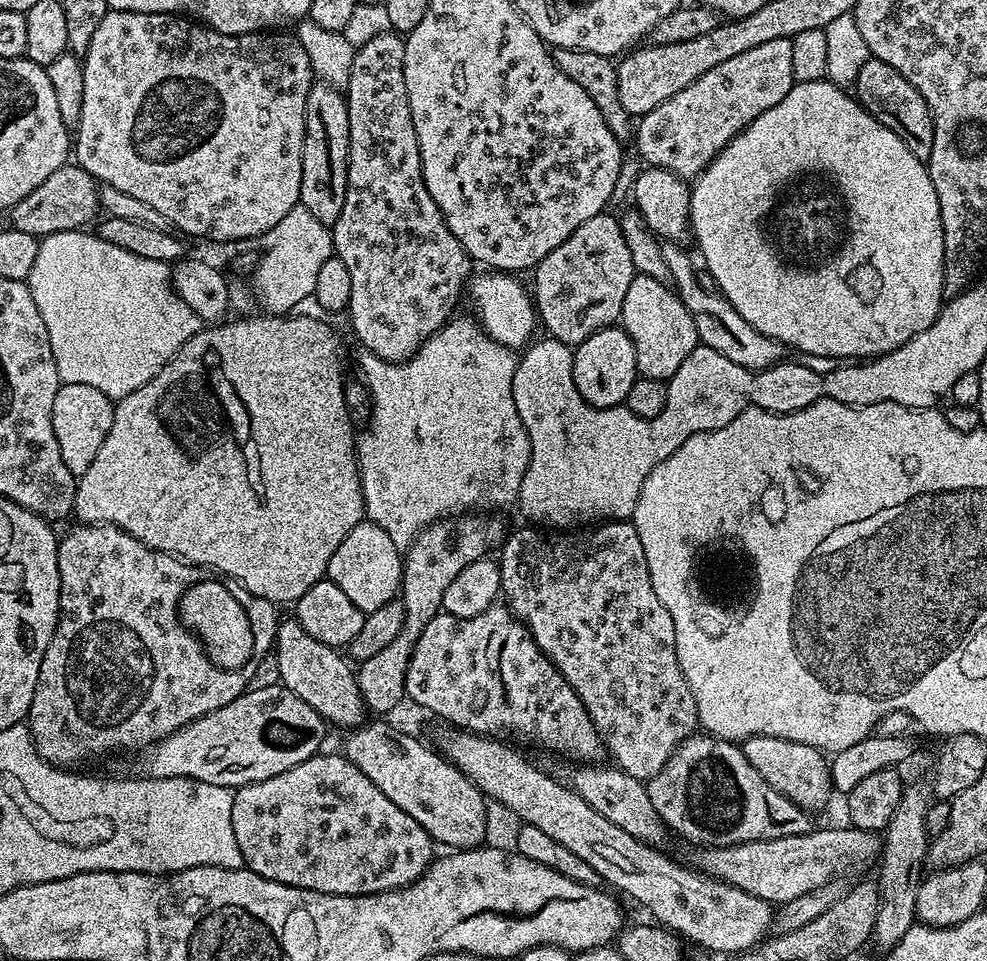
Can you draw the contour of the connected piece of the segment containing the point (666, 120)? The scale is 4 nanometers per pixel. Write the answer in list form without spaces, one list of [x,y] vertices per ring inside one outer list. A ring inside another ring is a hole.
[[[774,38],[774,42],[765,42],[763,46],[754,46],[754,50],[746,50],[746,54],[738,54],[714,66],[714,70],[706,70],[698,82],[690,82],[686,90],[678,90],[674,98],[666,98],[650,114],[639,117],[638,127],[634,132],[634,145],[640,151],[645,165],[662,167],[683,178],[695,178],[701,170],[710,166],[712,159],[732,141],[758,114],[770,110],[770,106],[778,106],[782,98],[793,86],[794,62],[790,59],[791,39]]]

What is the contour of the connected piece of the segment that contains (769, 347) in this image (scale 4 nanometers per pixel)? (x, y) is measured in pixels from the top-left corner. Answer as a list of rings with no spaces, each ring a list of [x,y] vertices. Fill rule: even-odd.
[[[665,240],[661,243],[662,258],[672,275],[672,284],[680,295],[680,300],[690,310],[690,318],[694,318],[694,330],[699,343],[710,346],[710,350],[718,350],[718,354],[726,354],[730,362],[738,362],[738,366],[753,370],[770,368],[785,359],[785,345],[774,338],[754,330],[726,297],[717,294],[711,287],[703,288],[696,272],[692,269],[692,260],[688,257],[687,247],[683,243]]]

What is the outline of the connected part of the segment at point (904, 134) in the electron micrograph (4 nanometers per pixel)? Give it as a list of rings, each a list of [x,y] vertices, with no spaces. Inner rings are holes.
[[[875,58],[867,60],[862,70],[858,70],[854,95],[873,118],[886,126],[886,130],[894,130],[894,134],[898,134],[898,138],[910,146],[914,158],[925,162],[930,158],[930,150],[934,146],[934,122],[930,106],[926,106],[926,98],[922,98],[922,94],[918,94],[918,90],[914,90],[914,86],[910,86],[910,82],[906,82],[898,70],[894,70],[894,66],[886,66],[886,62]]]

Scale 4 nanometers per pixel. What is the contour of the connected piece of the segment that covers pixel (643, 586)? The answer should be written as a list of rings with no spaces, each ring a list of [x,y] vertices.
[[[628,520],[600,522],[595,526],[584,526],[579,530],[549,530],[544,526],[527,526],[509,535],[499,549],[500,590],[507,607],[528,626],[529,634],[534,642],[552,660],[556,669],[570,682],[570,686],[578,694],[582,706],[590,714],[597,730],[600,731],[603,743],[612,751],[615,763],[626,774],[645,782],[653,780],[666,766],[666,762],[676,753],[676,747],[693,735],[698,728],[696,702],[690,686],[680,669],[676,653],[674,618],[670,618],[670,610],[658,602],[658,594],[654,594],[654,582],[650,582],[650,570],[646,566],[646,550],[642,550],[642,538],[638,538],[638,530]]]

